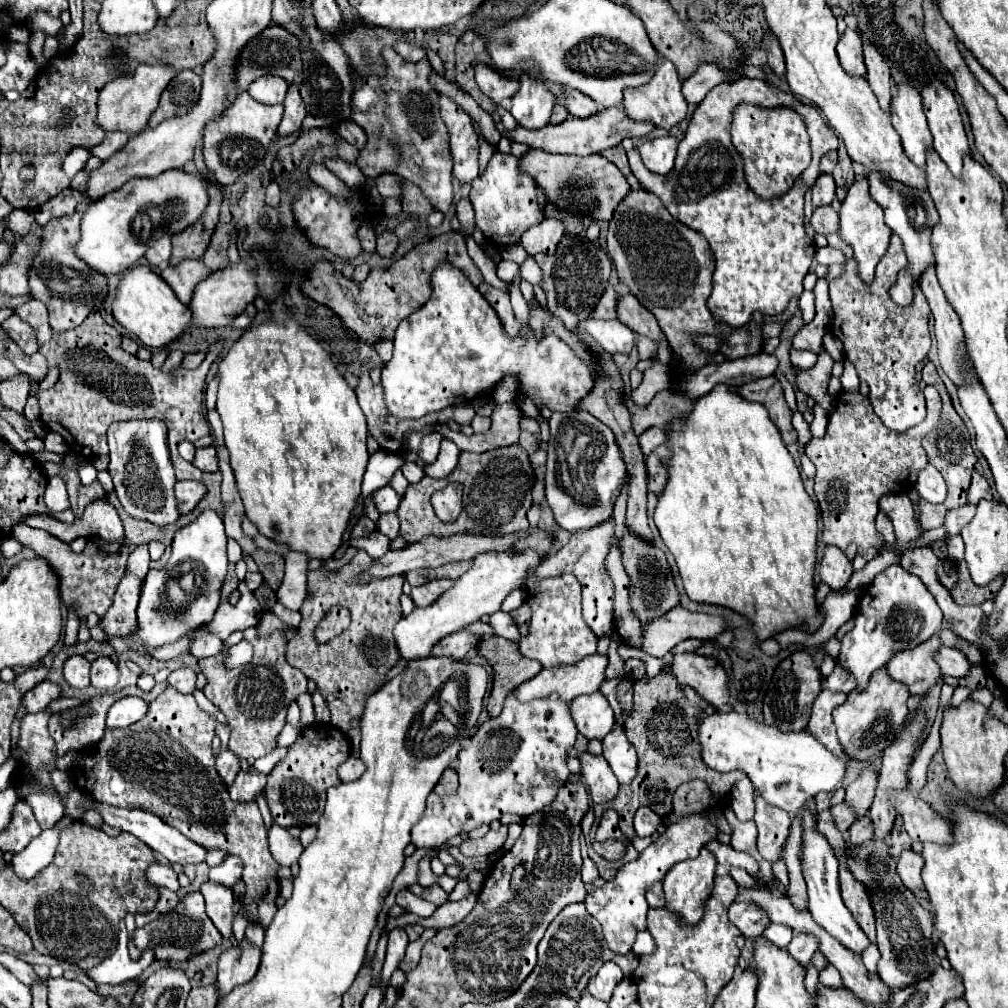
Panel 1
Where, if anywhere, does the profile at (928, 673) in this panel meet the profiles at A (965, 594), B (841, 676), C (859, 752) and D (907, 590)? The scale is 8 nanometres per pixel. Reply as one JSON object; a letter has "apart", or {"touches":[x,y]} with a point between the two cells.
{"A":"apart","B":"apart","C":{"touches":[897,681]},"D":{"touches":[911,649]}}

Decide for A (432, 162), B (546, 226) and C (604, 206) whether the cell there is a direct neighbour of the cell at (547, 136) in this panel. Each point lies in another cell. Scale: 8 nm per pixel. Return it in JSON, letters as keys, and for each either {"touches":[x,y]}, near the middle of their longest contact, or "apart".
{"A":"apart","B":"apart","C":{"touches":[563,153]}}

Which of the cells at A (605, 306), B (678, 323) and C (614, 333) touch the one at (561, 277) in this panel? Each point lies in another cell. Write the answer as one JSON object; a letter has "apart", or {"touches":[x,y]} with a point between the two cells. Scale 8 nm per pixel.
{"A":{"touches":[598,300]},"B":{"touches":[610,259]},"C":{"touches":[580,321]}}

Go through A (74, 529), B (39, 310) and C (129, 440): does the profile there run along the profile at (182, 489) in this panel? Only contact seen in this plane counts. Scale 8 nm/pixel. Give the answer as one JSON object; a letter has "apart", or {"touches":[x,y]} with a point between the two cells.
{"A":"apart","B":{"touches":[189,479]},"C":{"touches":[176,499]}}

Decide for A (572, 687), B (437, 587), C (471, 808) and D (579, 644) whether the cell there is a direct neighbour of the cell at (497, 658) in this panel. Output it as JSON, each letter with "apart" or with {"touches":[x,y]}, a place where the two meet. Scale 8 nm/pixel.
{"A":{"touches":[527,680]},"B":"apart","C":{"touches":[503,705]},"D":{"touches":[529,657]}}

